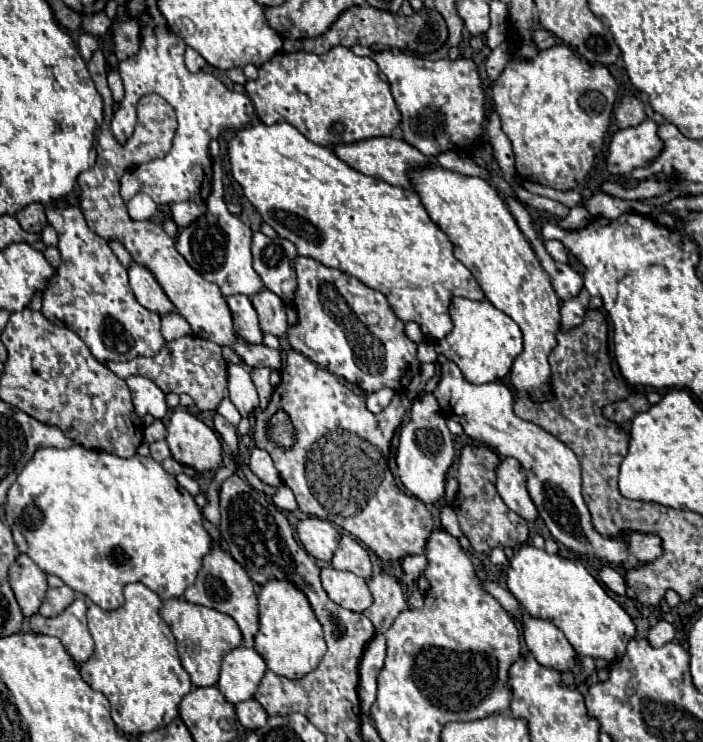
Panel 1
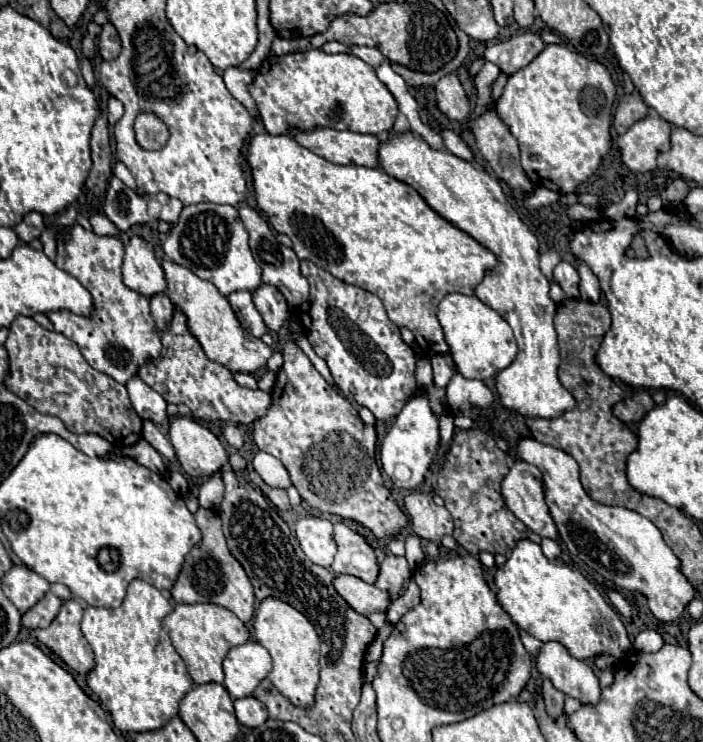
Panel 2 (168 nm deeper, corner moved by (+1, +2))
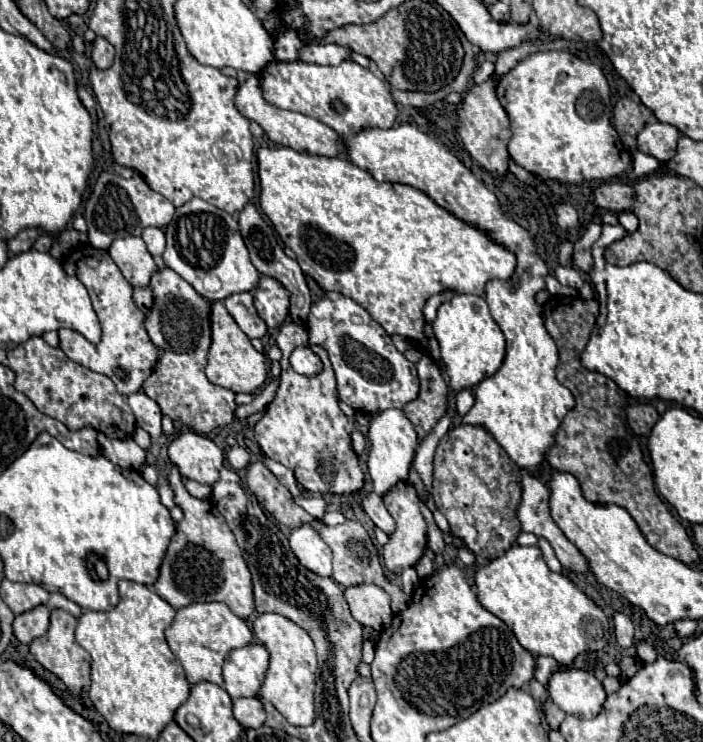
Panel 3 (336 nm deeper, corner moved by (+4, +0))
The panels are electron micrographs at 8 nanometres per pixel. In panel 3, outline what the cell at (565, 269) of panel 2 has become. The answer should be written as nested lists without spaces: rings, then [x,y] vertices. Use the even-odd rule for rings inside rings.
[[[557,266],[555,268],[555,278],[563,286],[571,286],[571,288],[581,288],[585,284],[581,274],[579,274],[579,270],[575,266]]]

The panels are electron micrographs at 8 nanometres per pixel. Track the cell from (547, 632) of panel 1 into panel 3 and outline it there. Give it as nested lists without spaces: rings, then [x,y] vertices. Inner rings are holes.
[[[565,668],[553,672],[547,690],[549,698],[563,712],[581,718],[597,716],[607,696],[601,682],[581,668]]]

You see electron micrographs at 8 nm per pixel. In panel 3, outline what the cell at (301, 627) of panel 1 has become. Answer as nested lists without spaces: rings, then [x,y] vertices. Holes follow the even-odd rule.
[[[275,612],[259,614],[253,622],[253,634],[257,636],[257,640],[263,642],[263,646],[271,656],[267,676],[261,686],[261,696],[269,700],[287,718],[289,724],[309,726],[315,718],[313,690],[315,690],[315,670],[317,670],[315,646],[311,636],[301,626]]]

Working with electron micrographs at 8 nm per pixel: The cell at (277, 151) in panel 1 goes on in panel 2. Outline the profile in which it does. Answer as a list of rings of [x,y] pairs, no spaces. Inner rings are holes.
[[[288,134],[254,136],[248,144],[248,164],[252,168],[258,208],[268,216],[276,232],[286,234],[294,242],[294,252],[300,260],[310,260],[338,280],[376,294],[388,318],[398,328],[408,328],[426,354],[448,352],[444,332],[436,318],[438,302],[452,292],[474,294],[484,272],[498,264],[496,256],[486,246],[434,212],[412,186],[388,176],[380,168],[332,164],[302,148]]]

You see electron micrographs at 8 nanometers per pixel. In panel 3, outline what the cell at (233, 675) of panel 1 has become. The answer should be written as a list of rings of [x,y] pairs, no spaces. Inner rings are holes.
[[[247,644],[231,650],[223,664],[223,678],[227,694],[235,698],[255,696],[265,680],[269,654],[263,644]]]

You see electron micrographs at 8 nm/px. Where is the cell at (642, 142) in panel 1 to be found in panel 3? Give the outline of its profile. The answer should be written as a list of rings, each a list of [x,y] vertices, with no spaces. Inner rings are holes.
[[[661,122],[647,124],[637,136],[637,150],[665,162],[673,158],[677,148],[677,138],[679,138],[679,130],[675,126],[661,124]]]

